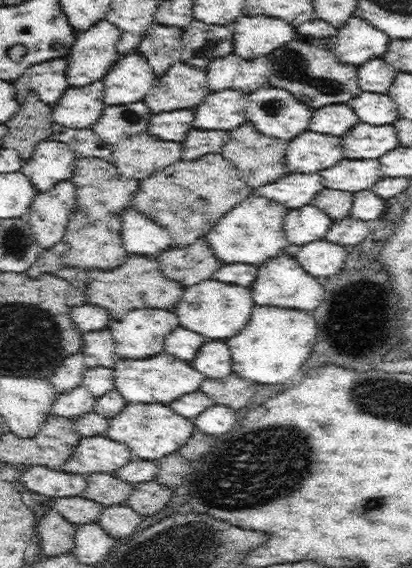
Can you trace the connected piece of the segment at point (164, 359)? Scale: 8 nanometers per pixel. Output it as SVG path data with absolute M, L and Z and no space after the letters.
M159 352L147 359L118 359L114 364L115 388L123 395L127 403L165 403L179 397L200 390L201 383L205 379L190 363L165 352Z

